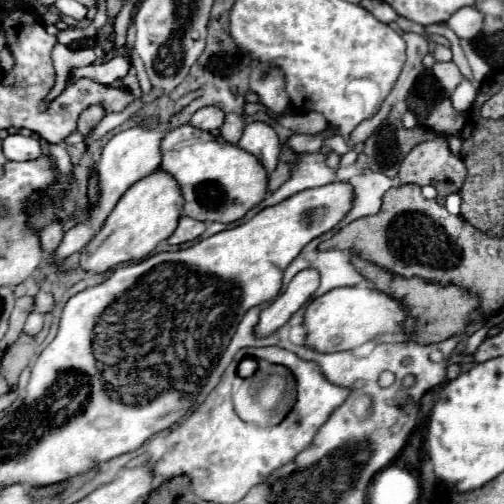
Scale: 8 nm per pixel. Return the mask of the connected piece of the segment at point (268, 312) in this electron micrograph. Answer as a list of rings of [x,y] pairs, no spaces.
[[[301,270],[279,294],[279,298],[261,312],[259,324],[255,326],[255,334],[269,336],[275,330],[279,330],[291,318],[291,314],[295,314],[313,296],[317,286],[319,286],[319,272]]]

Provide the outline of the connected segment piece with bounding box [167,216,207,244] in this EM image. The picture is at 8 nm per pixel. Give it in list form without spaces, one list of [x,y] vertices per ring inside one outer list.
[[[183,216],[183,218],[179,220],[177,230],[167,238],[167,242],[169,242],[169,244],[183,244],[183,242],[191,242],[191,240],[195,240],[199,234],[203,234],[205,228],[207,228],[205,222],[199,222],[199,220],[193,220],[193,218]]]

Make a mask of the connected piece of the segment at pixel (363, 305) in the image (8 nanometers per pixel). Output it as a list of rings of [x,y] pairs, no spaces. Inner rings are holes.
[[[353,286],[353,288],[335,288],[319,298],[313,298],[303,314],[303,326],[307,328],[305,346],[317,352],[339,352],[353,350],[379,334],[401,332],[401,324],[407,318],[407,310],[399,300],[377,292],[369,286]]]

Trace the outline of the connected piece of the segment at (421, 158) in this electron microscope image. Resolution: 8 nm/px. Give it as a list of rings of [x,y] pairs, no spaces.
[[[439,134],[435,140],[429,140],[429,142],[421,142],[417,144],[403,160],[401,164],[401,170],[399,170],[399,180],[401,184],[417,184],[417,186],[435,186],[437,190],[437,196],[439,198],[445,198],[447,194],[453,194],[453,192],[459,192],[461,190],[461,184],[465,182],[465,176],[467,176],[467,168],[465,164],[461,162],[461,158],[453,156],[451,150],[449,150],[449,144],[447,144],[447,136]]]

